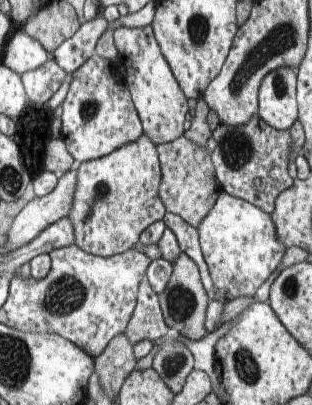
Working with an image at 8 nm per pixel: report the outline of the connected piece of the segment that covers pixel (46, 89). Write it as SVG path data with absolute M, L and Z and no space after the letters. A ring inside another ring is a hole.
M51 52L48 54L48 61L39 68L24 73L25 90L29 100L37 104L45 104L49 98L59 90L64 82L67 73L55 60Z

